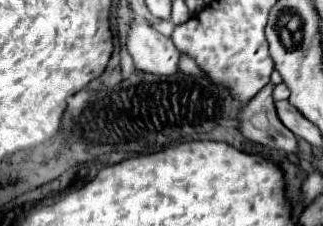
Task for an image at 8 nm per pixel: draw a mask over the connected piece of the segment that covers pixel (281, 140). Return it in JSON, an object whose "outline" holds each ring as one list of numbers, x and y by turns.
{"outline":[[267,84,253,100,249,100,241,108,237,116,237,130,255,144,297,156,299,154,297,138,277,118,271,94,273,94,273,84]]}

